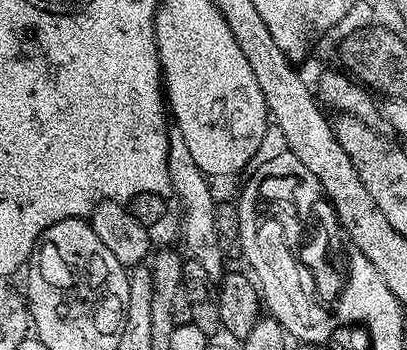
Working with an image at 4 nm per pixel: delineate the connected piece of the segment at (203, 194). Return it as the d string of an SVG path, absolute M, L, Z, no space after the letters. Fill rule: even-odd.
M176 132L168 140L168 175L172 181L170 190L180 201L184 209L184 219L180 222L180 234L184 237L184 246L188 249L187 257L196 262L205 271L209 280L219 280L226 273L226 259L222 248L218 248L218 234L214 232L214 212L217 203L212 202L212 190L208 187L209 179L194 164L194 156L190 156L190 148L186 148L186 140L182 140Z

